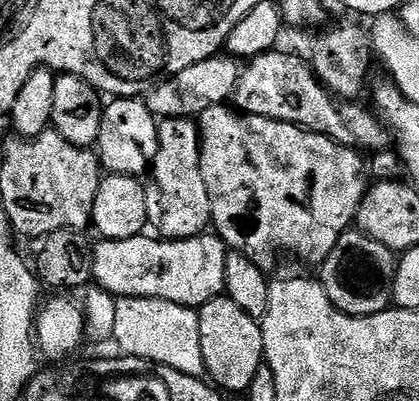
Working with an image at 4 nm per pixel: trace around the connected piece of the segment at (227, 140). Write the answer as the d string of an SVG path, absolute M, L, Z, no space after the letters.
M216 104L202 112L199 127L203 186L207 186L211 224L216 235L232 251L242 252L267 274L276 270L280 256L290 256L301 264L324 264L331 250L335 250L335 242L350 231L365 196L367 164L363 158L361 161L362 153L323 134L310 132L300 124L247 116L225 104Z

